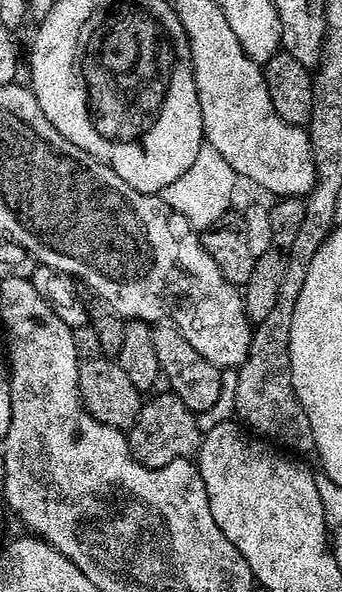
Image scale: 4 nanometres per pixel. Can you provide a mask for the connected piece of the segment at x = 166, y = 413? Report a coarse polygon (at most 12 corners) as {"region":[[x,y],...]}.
{"region":[[169,390],[150,395],[127,429],[145,468],[196,457],[196,415]]}

